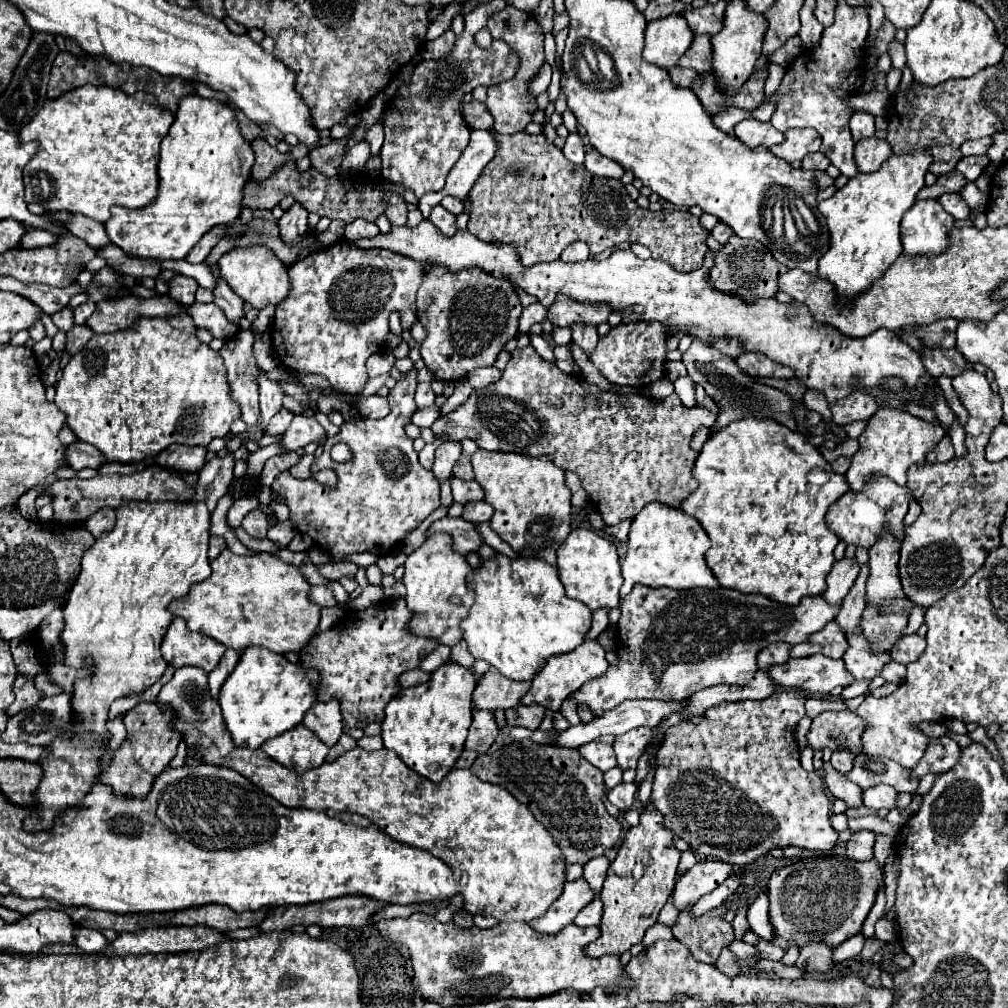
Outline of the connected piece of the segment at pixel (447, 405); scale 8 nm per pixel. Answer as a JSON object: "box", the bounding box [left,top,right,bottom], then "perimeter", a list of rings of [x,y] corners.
{"box":[441,378,473,415],"perimeter":[[[467,378],[457,381],[453,394],[441,406],[441,415],[446,415],[446,413],[462,405],[462,403],[468,399],[472,391],[473,388],[469,384]]]}

